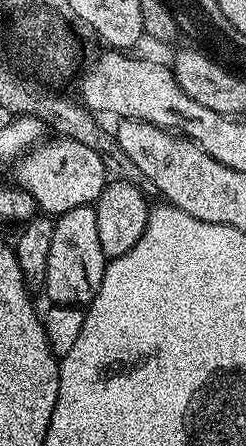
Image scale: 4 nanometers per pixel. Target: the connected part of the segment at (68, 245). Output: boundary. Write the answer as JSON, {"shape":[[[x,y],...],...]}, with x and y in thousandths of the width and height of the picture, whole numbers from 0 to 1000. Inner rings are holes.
{"shape":[[[382,460],[293,466],[224,489],[215,549],[199,554],[199,601],[183,657],[228,686],[350,691],[411,646],[439,578],[411,565],[394,529],[394,475]]]}

